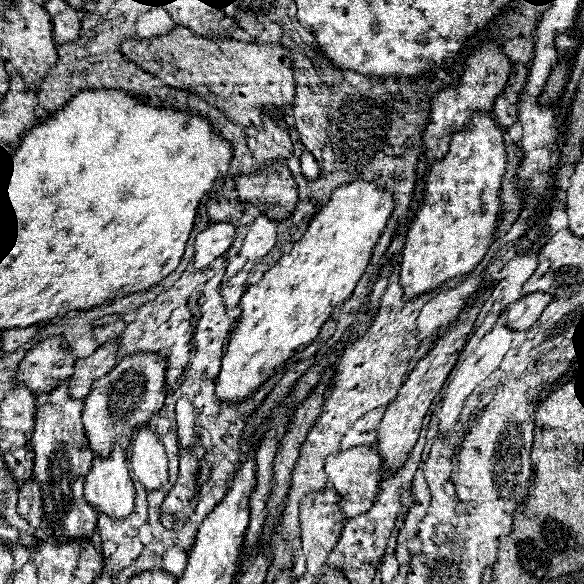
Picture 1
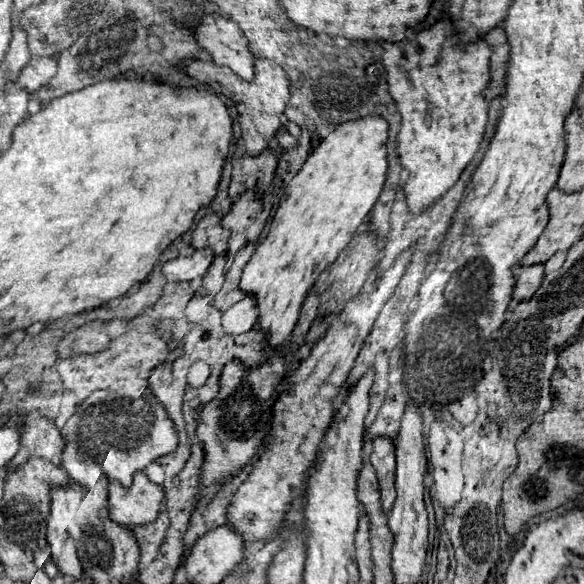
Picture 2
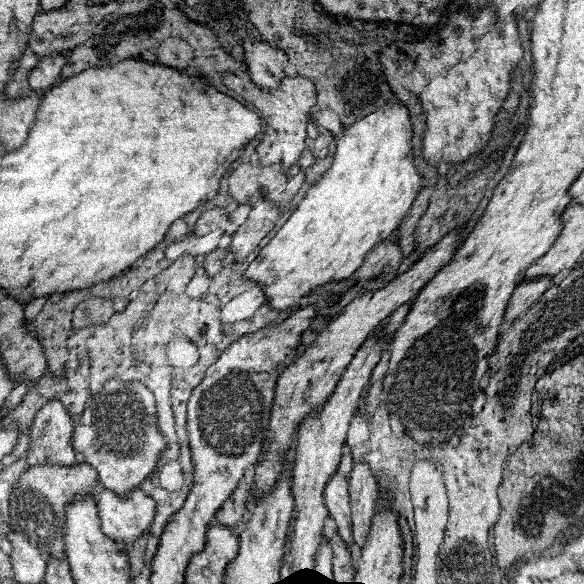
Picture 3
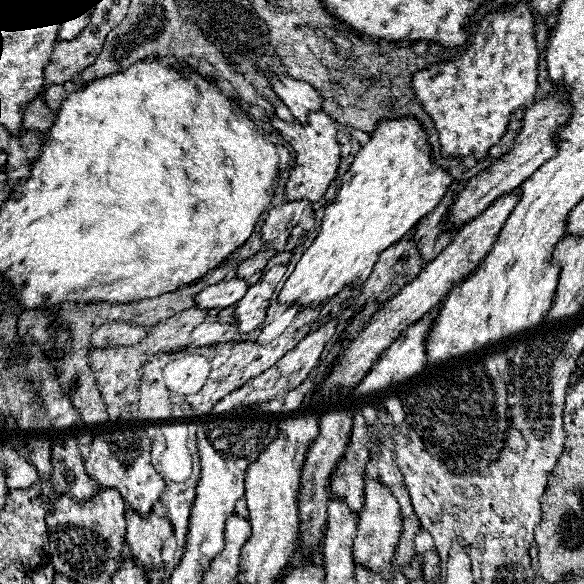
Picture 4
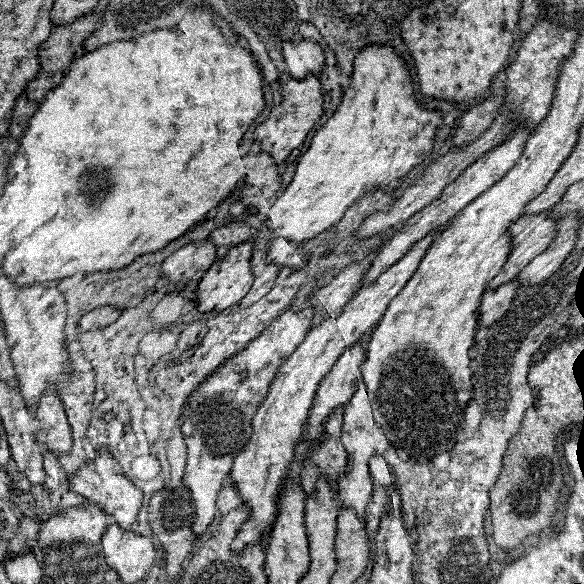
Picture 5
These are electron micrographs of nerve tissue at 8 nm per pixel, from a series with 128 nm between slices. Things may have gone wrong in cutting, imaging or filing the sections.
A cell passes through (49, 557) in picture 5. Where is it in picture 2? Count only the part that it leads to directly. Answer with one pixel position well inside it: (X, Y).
(26, 505)

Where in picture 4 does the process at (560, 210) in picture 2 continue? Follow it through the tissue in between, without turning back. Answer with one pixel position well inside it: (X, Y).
(577, 259)

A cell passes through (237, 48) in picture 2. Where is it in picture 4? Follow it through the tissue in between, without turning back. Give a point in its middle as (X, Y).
(299, 95)

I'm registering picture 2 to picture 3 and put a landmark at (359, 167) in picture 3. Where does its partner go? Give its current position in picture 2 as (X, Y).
(339, 146)

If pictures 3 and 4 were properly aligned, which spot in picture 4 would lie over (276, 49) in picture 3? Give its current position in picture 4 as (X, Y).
(287, 74)

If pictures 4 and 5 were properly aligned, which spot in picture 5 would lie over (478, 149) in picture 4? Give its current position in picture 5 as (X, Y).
(456, 117)

